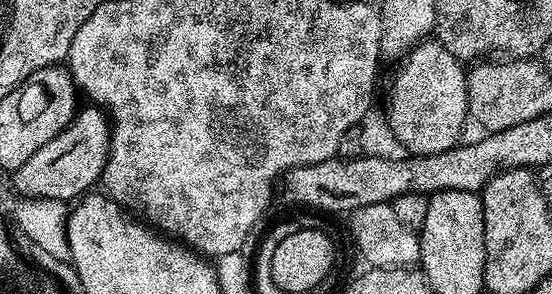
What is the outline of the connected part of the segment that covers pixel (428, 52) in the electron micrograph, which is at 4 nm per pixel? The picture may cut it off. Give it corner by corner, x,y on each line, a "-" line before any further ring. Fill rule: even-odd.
430,37
413,47
396,67
397,72
389,83
389,96
385,99
385,119
394,137
406,147
409,155
434,155
458,146
463,139
461,130
469,119
467,71
462,60
456,59
436,38

